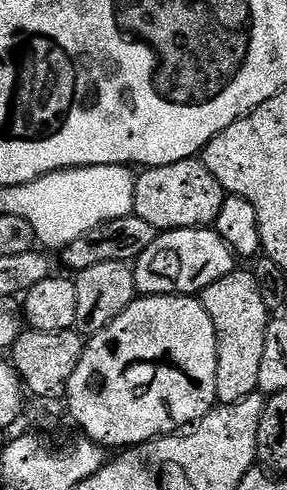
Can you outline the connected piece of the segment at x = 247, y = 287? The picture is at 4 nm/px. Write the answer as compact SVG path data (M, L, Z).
M235 268L233 273L216 279L200 294L204 311L216 327L216 395L218 405L235 405L240 399L248 399L258 392L260 383L260 359L264 356L264 331L271 321L264 299L260 299L260 287L253 272Z

